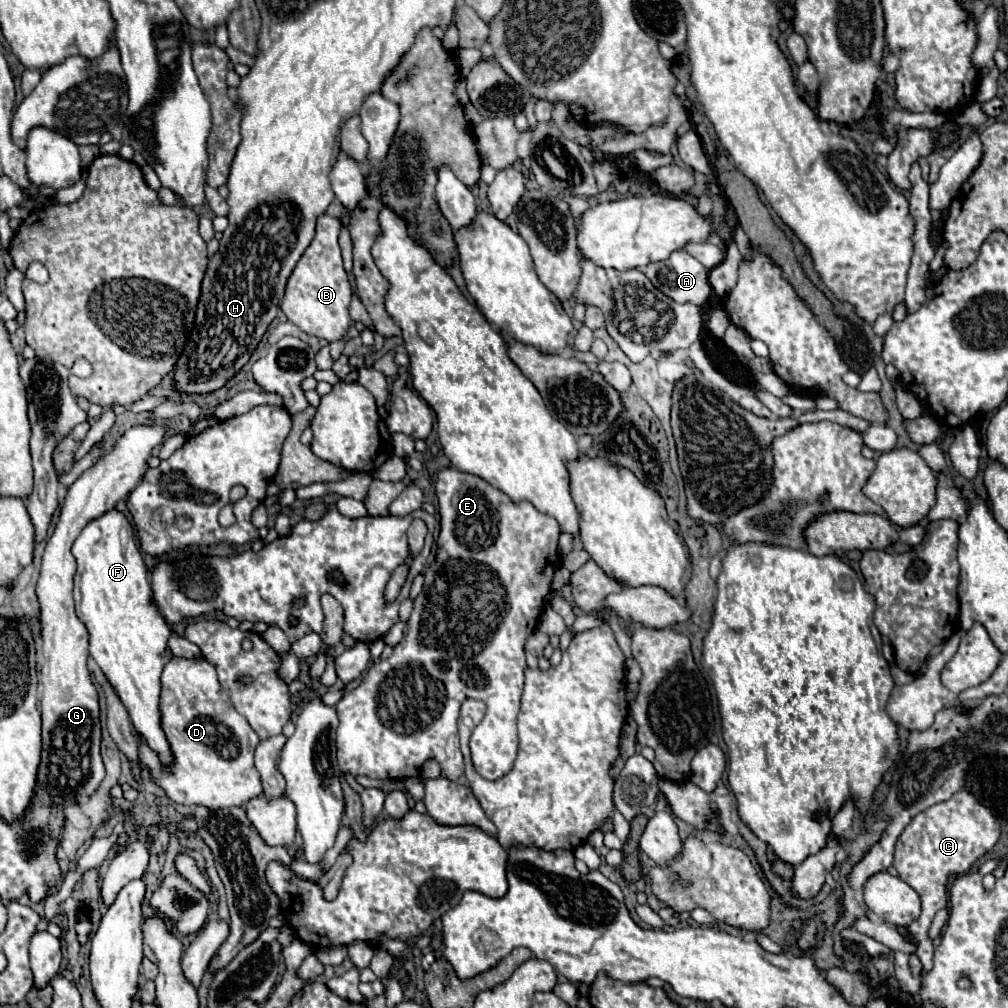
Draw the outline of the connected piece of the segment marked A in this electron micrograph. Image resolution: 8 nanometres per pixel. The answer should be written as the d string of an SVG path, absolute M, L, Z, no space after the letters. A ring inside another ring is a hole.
M686 250L674 252L668 260L648 264L646 276L660 292L680 304L692 302L702 306L712 294L708 270Z

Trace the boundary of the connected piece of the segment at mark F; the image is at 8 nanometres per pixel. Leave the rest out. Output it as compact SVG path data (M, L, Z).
M118 510L106 512L80 532L72 554L78 562L74 578L76 614L90 632L90 656L122 700L138 736L158 754L160 764L168 768L174 756L162 730L160 674L168 660L172 660L168 648L172 632L152 600L148 570L134 542L130 522Z

